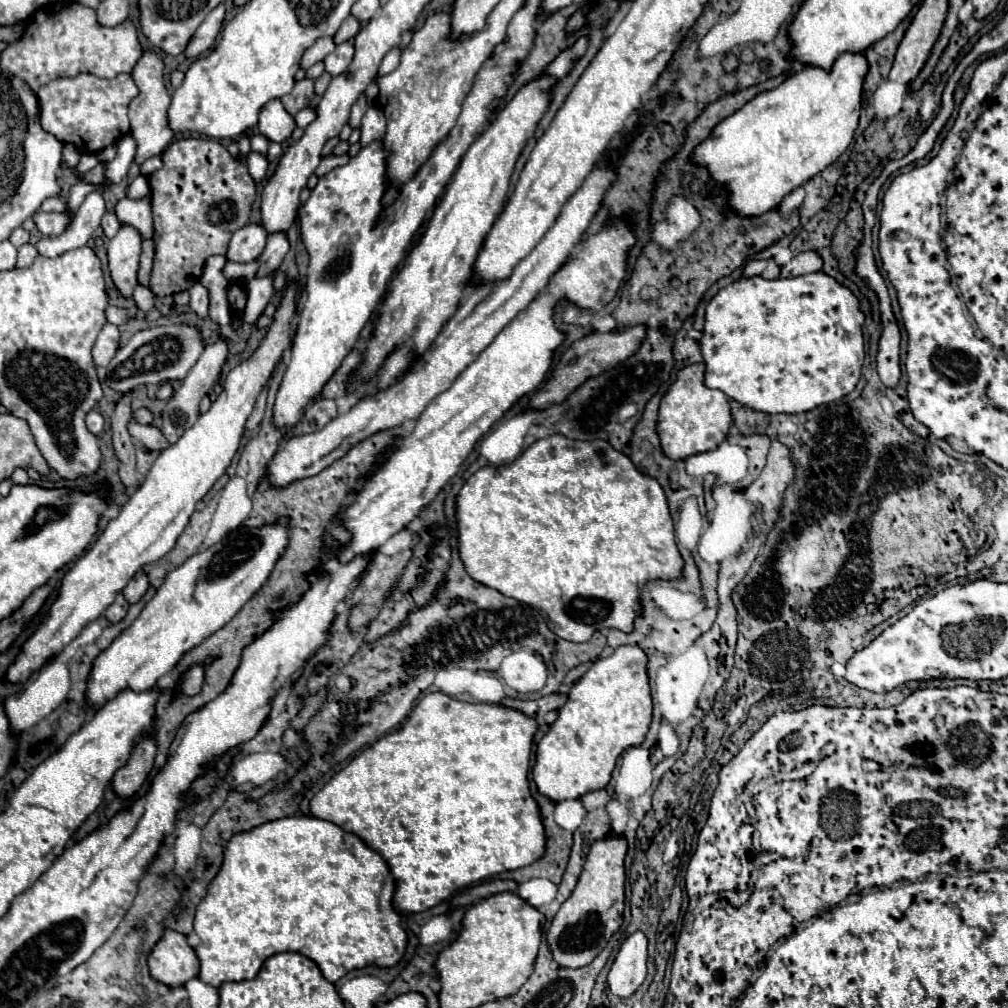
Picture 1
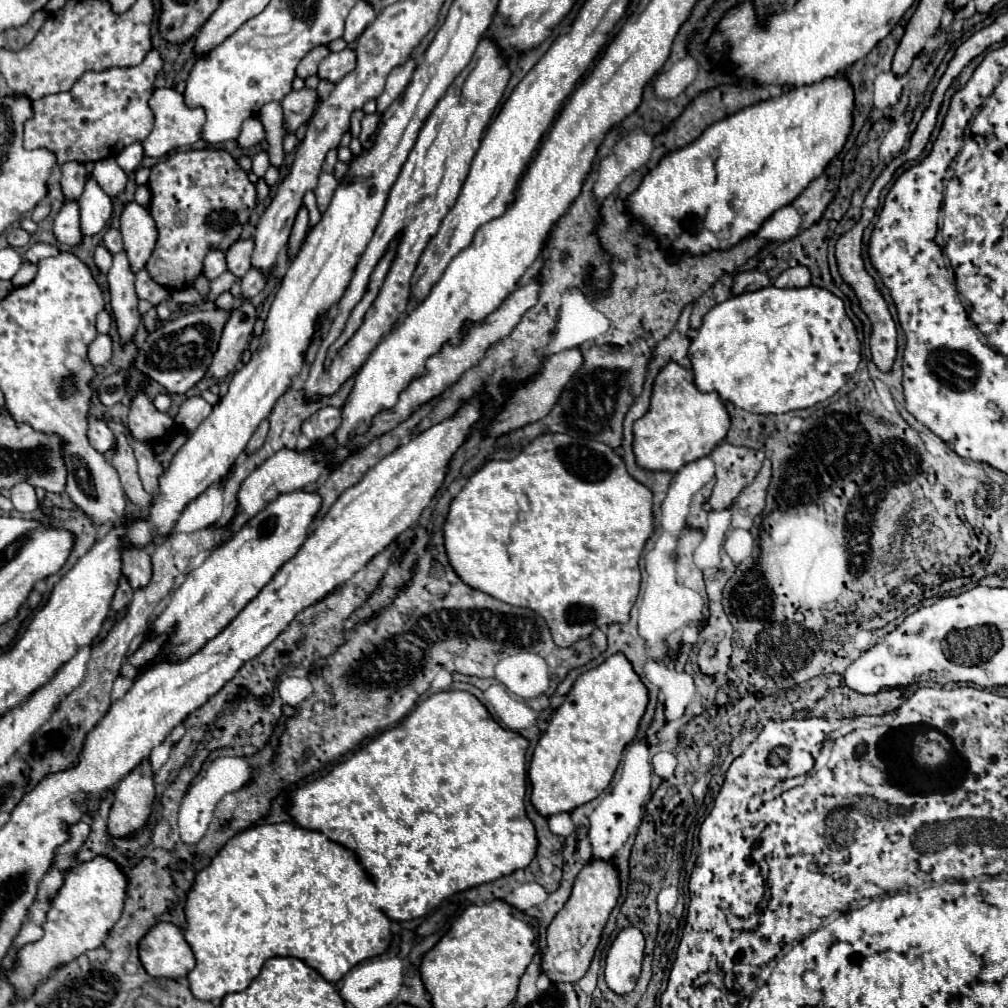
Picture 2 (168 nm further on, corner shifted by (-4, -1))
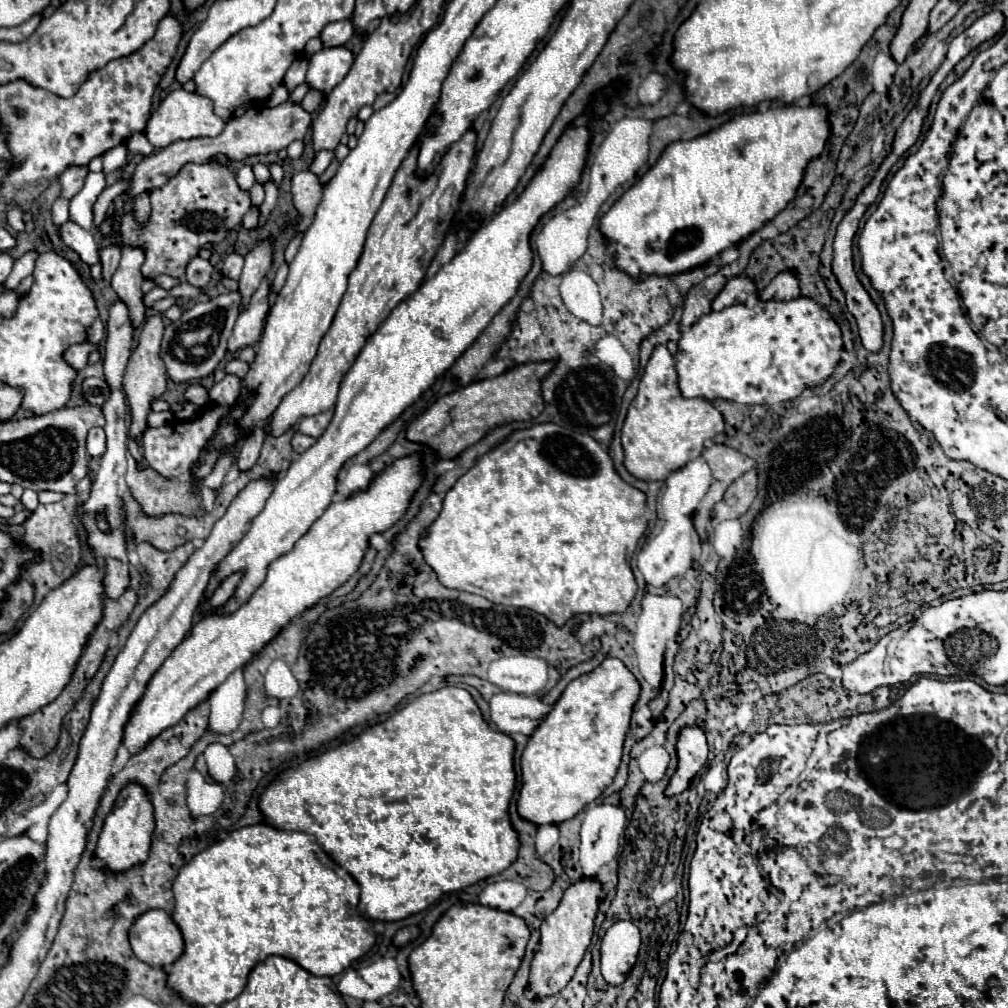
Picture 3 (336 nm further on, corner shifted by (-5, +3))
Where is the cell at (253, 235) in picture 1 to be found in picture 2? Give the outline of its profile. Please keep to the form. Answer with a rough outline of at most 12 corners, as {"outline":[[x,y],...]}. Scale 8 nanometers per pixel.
{"outline":[[253,240],[227,250],[227,270],[243,278],[251,268]]}

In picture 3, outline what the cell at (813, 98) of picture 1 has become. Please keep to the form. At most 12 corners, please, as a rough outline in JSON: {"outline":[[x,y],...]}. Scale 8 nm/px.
{"outline":[[828,108],[670,144],[600,220],[630,276],[706,264],[796,196]]}

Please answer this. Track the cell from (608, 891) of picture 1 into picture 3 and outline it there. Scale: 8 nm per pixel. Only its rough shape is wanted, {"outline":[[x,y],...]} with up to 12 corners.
{"outline":[[574,882],[540,926],[538,998],[574,976],[594,934],[602,884]]}

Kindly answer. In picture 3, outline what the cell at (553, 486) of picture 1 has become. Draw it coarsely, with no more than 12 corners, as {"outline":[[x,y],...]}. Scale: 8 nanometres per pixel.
{"outline":[[514,432],[446,494],[448,588],[622,614],[646,494],[592,436]]}

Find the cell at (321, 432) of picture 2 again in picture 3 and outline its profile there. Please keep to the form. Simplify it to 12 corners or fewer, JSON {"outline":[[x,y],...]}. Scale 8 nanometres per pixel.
{"outline":[[332,410],[306,416],[298,432],[318,438],[332,420]]}

